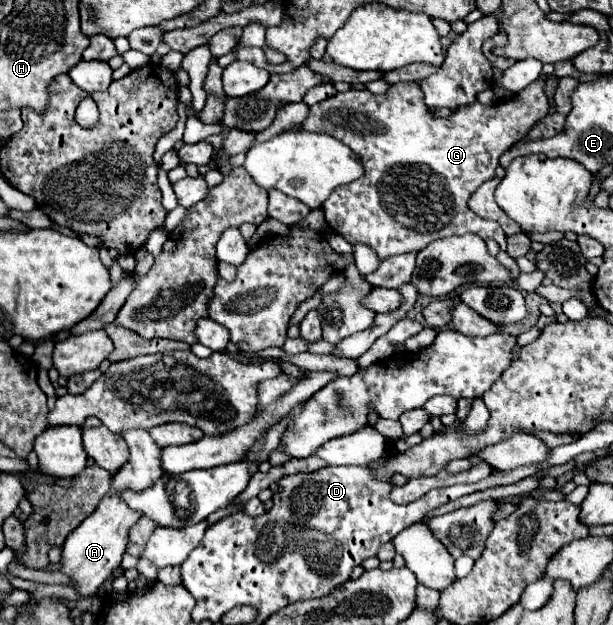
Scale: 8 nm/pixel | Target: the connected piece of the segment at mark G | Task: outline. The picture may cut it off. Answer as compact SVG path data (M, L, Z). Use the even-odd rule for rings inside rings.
M538 78L532 86L524 88L522 92L514 94L508 102L494 102L490 106L484 106L476 100L472 106L468 104L464 108L456 108L448 118L434 116L432 110L424 104L420 82L392 84L392 88L380 96L368 90L348 90L312 106L308 118L302 122L304 130L324 132L348 144L362 158L362 164L366 168L362 178L346 186L338 186L322 204L328 226L350 244L370 246L380 260L386 260L396 254L420 252L434 240L446 236L462 236L468 232L478 234L484 240L492 238L498 242L500 250L506 250L506 234L502 232L502 228L492 220L476 216L466 202L480 184L494 178L498 158L514 142L522 140L528 130L548 114L548 110L550 100L544 94L542 78ZM390 210L396 210L396 214L406 216L412 214L412 226L404 226L402 222L398 222L398 218Z

